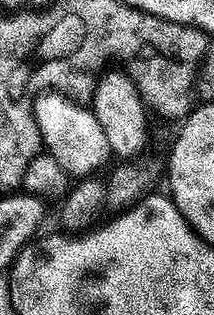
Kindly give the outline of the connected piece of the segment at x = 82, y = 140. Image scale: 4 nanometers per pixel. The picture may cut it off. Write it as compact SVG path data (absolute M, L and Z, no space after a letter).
M48 90L36 96L34 114L46 155L57 158L68 177L82 178L98 173L98 168L112 159L111 147L105 138L105 130L101 130L101 122L97 122L90 107L80 101Z

